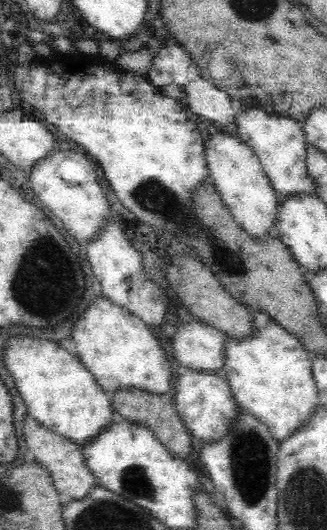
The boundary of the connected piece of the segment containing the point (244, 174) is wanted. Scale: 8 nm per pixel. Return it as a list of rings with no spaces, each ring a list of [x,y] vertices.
[[[222,130],[203,138],[203,155],[208,178],[215,186],[227,209],[235,221],[252,237],[262,237],[274,233],[273,222],[279,199],[271,182],[265,177],[259,158],[236,134]]]

